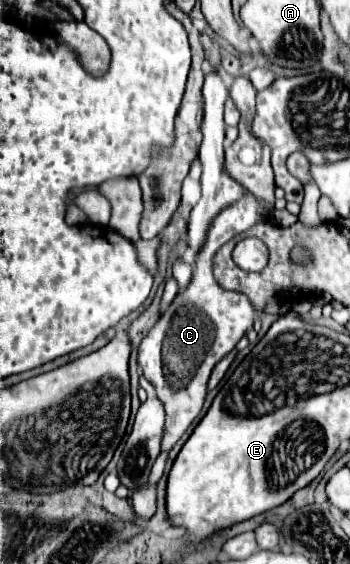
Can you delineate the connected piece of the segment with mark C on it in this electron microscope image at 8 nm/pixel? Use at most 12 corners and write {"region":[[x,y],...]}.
{"region":[[252,192],[220,210],[190,284],[138,346],[166,408],[162,450],[200,414],[212,368],[254,324],[212,278],[224,242],[266,212]]}

